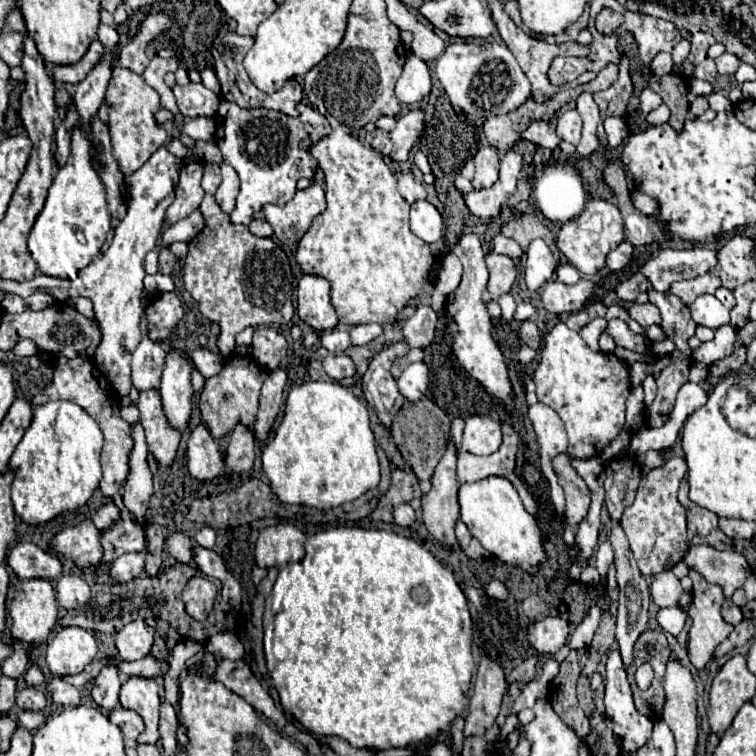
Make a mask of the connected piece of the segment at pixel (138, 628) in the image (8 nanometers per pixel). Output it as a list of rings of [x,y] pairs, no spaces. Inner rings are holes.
[[[133,620],[125,628],[121,628],[115,634],[115,646],[119,650],[119,656],[127,662],[141,660],[143,656],[147,656],[153,646],[151,632],[153,628],[147,626],[143,620]]]

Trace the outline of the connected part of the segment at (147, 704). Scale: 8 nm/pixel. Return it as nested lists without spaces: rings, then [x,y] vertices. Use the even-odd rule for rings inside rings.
[[[131,676],[119,692],[119,702],[127,710],[135,710],[143,722],[145,732],[137,738],[139,744],[155,744],[159,740],[159,686],[155,680]]]

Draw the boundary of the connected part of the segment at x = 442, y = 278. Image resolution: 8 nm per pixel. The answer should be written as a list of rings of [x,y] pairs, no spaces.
[[[447,254],[441,262],[441,270],[439,270],[437,284],[431,297],[431,307],[435,312],[443,308],[447,296],[459,286],[459,280],[461,280],[461,262],[455,254]]]

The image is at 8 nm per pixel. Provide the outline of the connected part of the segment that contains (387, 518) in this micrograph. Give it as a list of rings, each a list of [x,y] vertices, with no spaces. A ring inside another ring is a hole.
[[[393,468],[393,478],[391,478],[389,492],[379,500],[379,504],[371,512],[371,518],[381,520],[381,522],[393,522],[393,508],[397,504],[409,502],[411,498],[417,498],[419,494],[421,492],[419,492],[417,476],[411,470]]]

